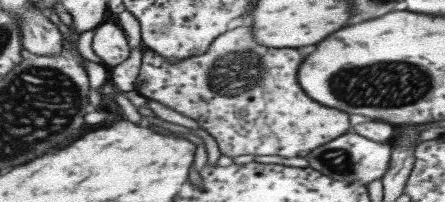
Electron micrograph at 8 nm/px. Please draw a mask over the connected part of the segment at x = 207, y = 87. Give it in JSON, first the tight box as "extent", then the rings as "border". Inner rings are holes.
{"extent":[134,27,350,158],"border":[[[236,27],[226,31],[214,39],[202,55],[179,59],[177,62],[162,59],[144,46],[141,48],[142,59],[134,81],[134,90],[146,99],[193,119],[214,138],[222,155],[231,158],[238,155],[305,157],[312,148],[350,130],[347,113],[314,103],[298,87],[296,71],[302,63],[298,49],[262,47],[254,43],[250,27]],[[238,61],[246,61],[248,67],[244,73],[242,63]],[[242,75],[256,75],[248,89],[244,89],[248,83],[242,81]]]}

